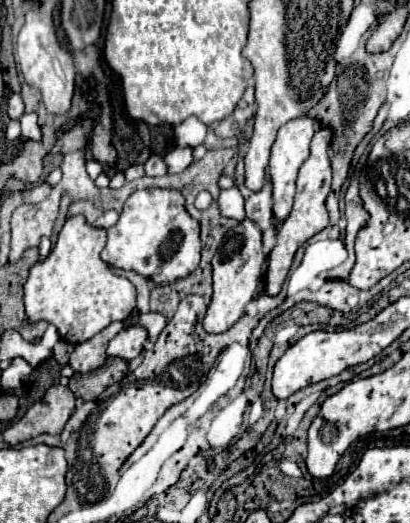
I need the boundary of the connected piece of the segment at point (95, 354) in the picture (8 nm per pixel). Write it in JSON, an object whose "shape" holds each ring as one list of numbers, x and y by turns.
{"shape":[[112,322,102,332,98,332,94,338,78,344,74,352,70,354,70,366,74,372,92,372,100,368,106,362,106,346,108,342,124,328,122,322]]}

